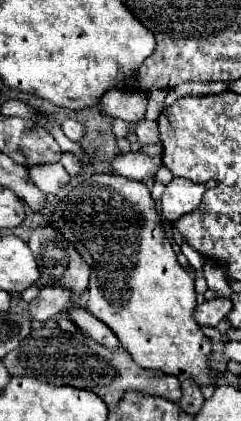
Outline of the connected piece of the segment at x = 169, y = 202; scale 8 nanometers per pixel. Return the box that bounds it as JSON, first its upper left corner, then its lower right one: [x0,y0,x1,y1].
[160,176,206,222]

